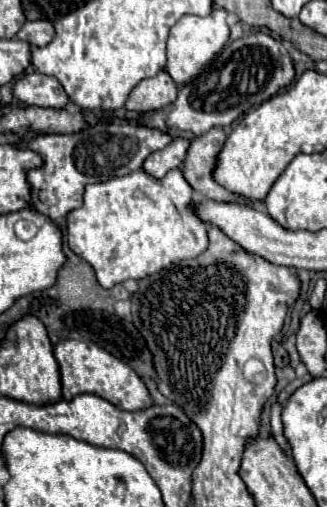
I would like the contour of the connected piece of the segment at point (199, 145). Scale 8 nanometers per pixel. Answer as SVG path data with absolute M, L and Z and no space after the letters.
M211 128L203 136L195 138L189 146L187 158L183 162L183 174L185 180L195 188L195 192L203 198L211 198L217 202L237 202L237 204L249 204L259 206L263 200L247 200L245 196L227 192L223 186L219 186L213 180L213 170L219 158L219 152L227 140L227 134L223 128Z

